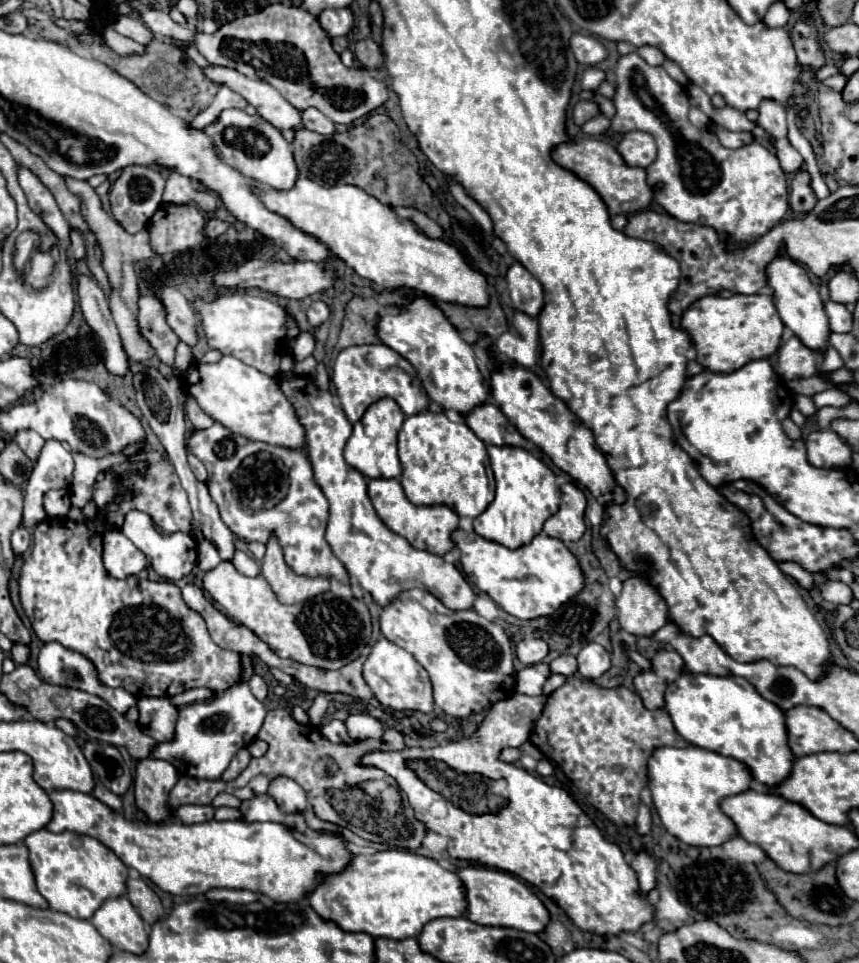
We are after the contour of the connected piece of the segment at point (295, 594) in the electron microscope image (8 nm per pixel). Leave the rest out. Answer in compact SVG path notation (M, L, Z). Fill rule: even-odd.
M271 537L267 541L267 553L263 557L261 575L269 581L277 599L285 605L301 603L319 593L325 593L331 583L331 579L325 575L305 577L305 575L293 573L291 567L285 563L283 549L281 549L277 537Z

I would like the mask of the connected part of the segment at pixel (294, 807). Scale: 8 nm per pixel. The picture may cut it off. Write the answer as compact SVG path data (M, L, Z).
M275 777L269 783L267 793L279 803L279 807L283 807L283 811L299 811L303 813L307 807L307 795L305 791L289 777Z

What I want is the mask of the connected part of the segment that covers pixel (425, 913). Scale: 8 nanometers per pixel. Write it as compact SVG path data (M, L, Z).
M395 849L379 851L373 855L353 855L343 871L325 875L323 881L311 893L307 893L307 899L321 919L337 923L343 931L367 933L373 937L387 937L387 939L417 937L425 923L439 917L461 917L467 905L463 885L459 883L459 877L453 871L443 869L433 859Z

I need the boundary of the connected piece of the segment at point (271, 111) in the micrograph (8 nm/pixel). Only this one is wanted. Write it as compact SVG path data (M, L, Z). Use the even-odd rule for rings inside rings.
M207 67L203 69L203 73L215 83L239 91L239 95L243 95L247 103L251 103L257 113L279 131L303 129L301 111L295 109L287 99L283 99L283 95L269 83L261 79L249 79L247 75L241 75L239 71L227 67Z

